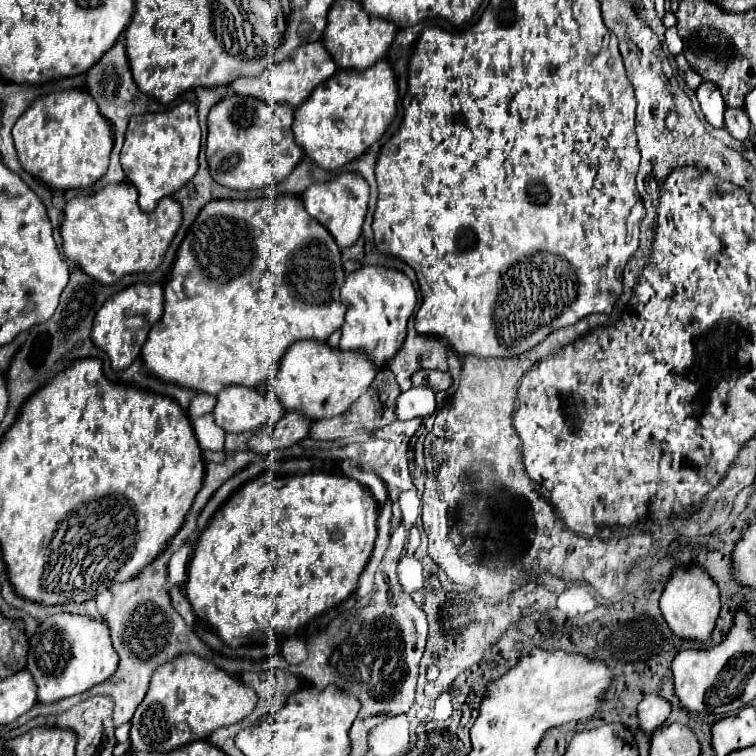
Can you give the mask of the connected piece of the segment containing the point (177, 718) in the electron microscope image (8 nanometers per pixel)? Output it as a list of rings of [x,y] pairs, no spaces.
[[[194,653],[178,655],[160,665],[150,679],[148,693],[132,717],[132,749],[166,753],[192,741],[208,739],[216,729],[240,723],[254,711],[256,703],[256,691],[238,677],[228,675],[212,661]]]

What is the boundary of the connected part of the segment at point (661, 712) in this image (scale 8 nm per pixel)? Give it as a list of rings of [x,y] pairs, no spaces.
[[[648,695],[638,705],[636,715],[638,715],[638,727],[640,727],[640,731],[646,733],[646,735],[652,735],[668,719],[668,715],[670,715],[670,703],[666,699],[662,699],[660,695]]]

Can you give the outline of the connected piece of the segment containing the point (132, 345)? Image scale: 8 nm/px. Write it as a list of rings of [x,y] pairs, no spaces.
[[[136,283],[118,293],[114,293],[102,309],[96,313],[92,327],[92,341],[100,347],[112,361],[116,371],[126,369],[138,355],[146,341],[146,335],[154,323],[162,317],[164,309],[164,289],[160,283]]]

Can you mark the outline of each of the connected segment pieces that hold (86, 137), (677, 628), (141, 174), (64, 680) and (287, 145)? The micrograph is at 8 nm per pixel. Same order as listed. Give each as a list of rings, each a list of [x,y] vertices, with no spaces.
[[[64,89],[38,97],[20,115],[12,135],[18,161],[24,171],[32,173],[52,189],[64,191],[90,187],[108,169],[112,153],[112,127],[100,115],[92,95],[82,89]]]
[[[674,569],[670,581],[664,587],[664,593],[660,597],[660,609],[662,615],[672,629],[672,633],[684,641],[704,645],[716,627],[720,601],[718,601],[718,587],[714,581],[702,571],[702,569]]]
[[[184,101],[164,113],[148,113],[132,117],[120,153],[120,163],[128,181],[140,193],[138,205],[142,211],[152,211],[162,197],[176,193],[196,175],[200,139],[202,137],[196,117],[196,105],[190,101]]]
[[[56,613],[42,621],[30,637],[30,653],[26,669],[38,685],[40,703],[56,703],[60,699],[80,695],[90,687],[106,681],[118,669],[118,653],[110,643],[110,629],[104,621],[90,615]]]
[[[236,93],[218,101],[208,115],[206,157],[212,177],[220,185],[238,191],[262,189],[286,179],[304,157],[290,129],[292,119],[292,105],[268,105],[266,101]]]

